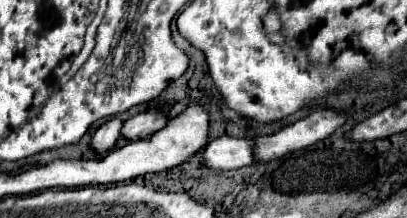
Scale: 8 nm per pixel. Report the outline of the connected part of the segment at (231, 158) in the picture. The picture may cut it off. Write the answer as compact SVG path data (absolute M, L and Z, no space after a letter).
M222 136L212 140L204 152L202 160L212 170L236 170L254 164L254 142L250 138L230 138Z

